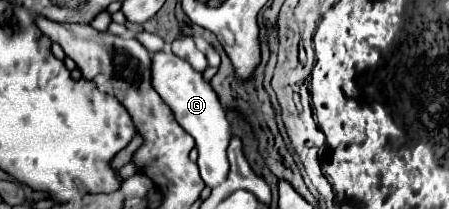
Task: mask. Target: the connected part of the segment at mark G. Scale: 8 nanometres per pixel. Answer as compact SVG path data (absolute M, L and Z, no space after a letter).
M160 51L152 55L152 85L154 89L164 97L164 101L170 105L178 125L190 133L196 141L198 149L198 167L200 175L206 183L206 187L214 187L220 181L224 181L230 163L226 157L226 149L230 143L230 123L226 119L226 111L212 89L212 85L204 79L202 71L196 71L188 61L182 61L180 57L172 55L170 51Z

